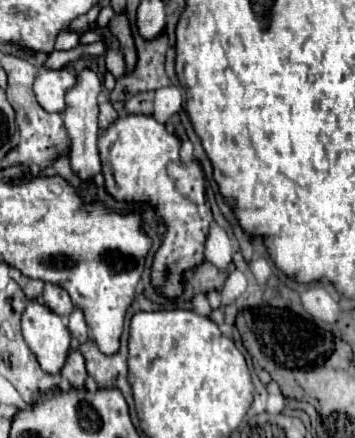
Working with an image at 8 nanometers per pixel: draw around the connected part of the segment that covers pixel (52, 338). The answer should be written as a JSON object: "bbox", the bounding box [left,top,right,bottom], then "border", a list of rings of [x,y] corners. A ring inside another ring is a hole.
{"bbox":[22,300,72,374],"border":[[[32,300],[22,314],[22,334],[40,368],[48,374],[60,374],[72,344],[62,318],[50,312],[42,302]]]}

